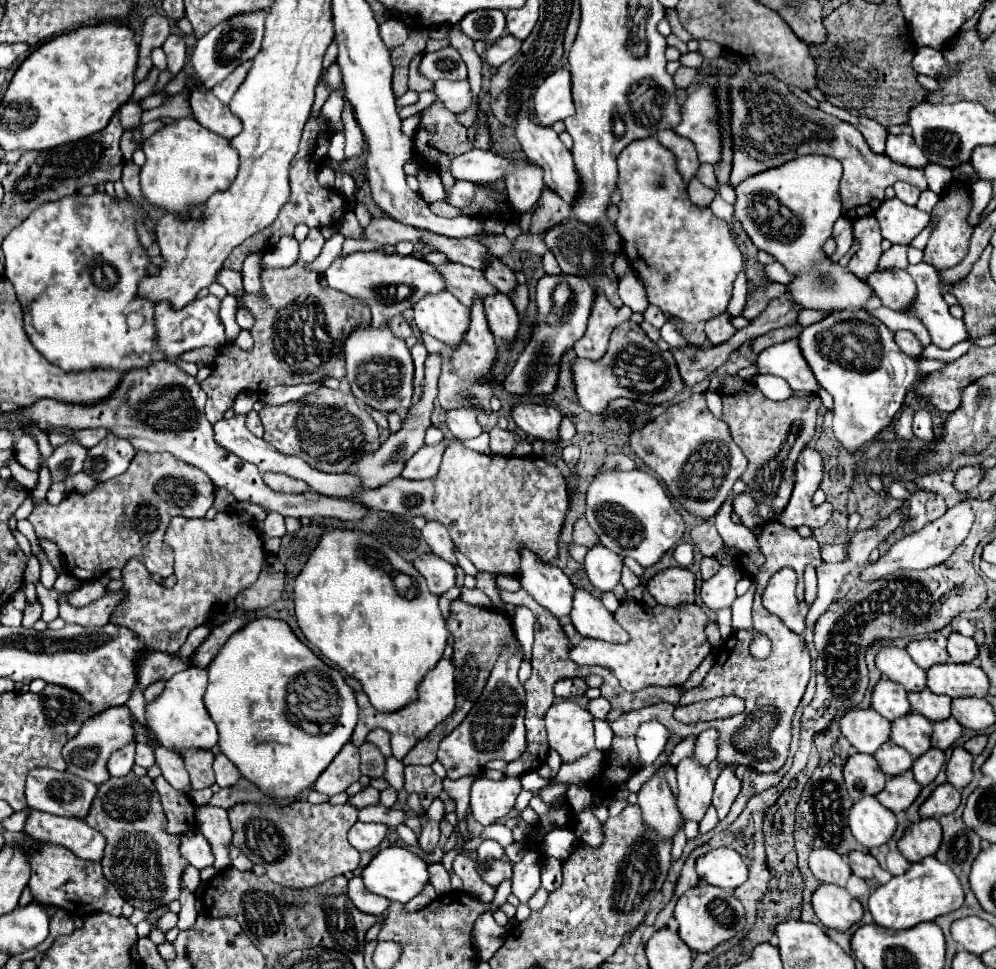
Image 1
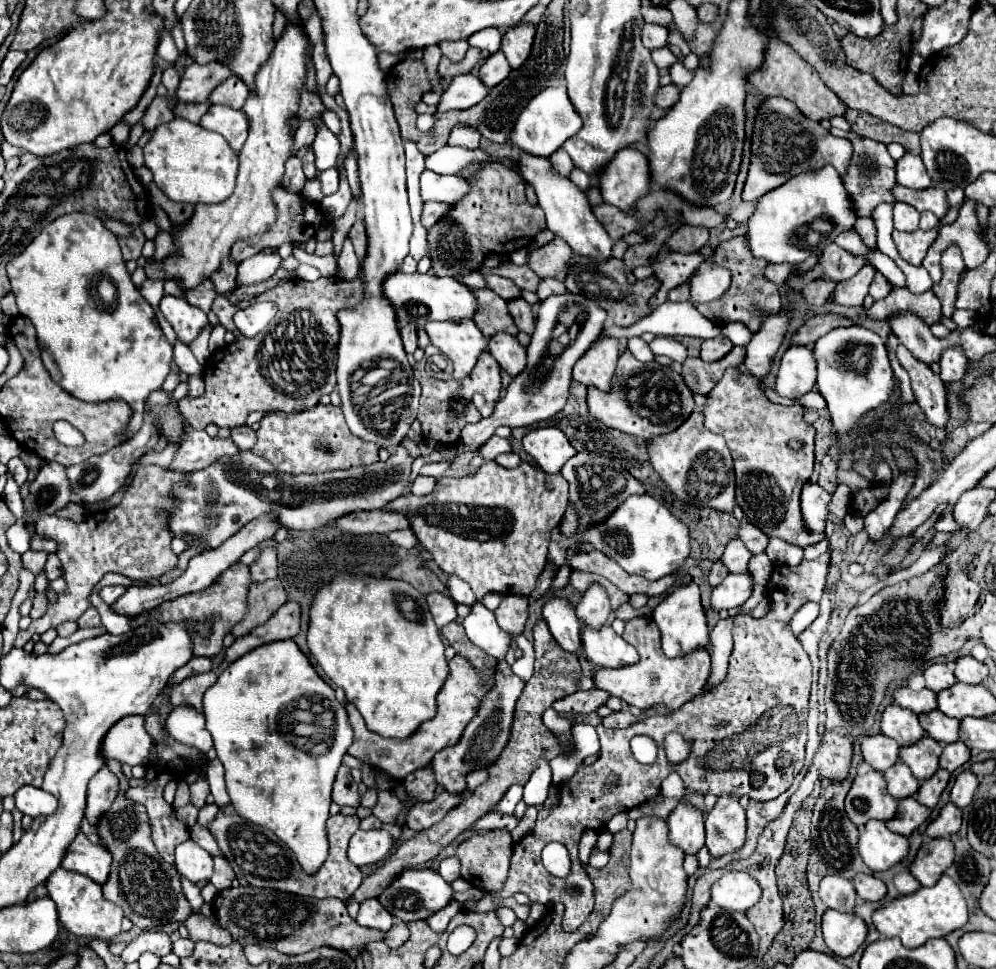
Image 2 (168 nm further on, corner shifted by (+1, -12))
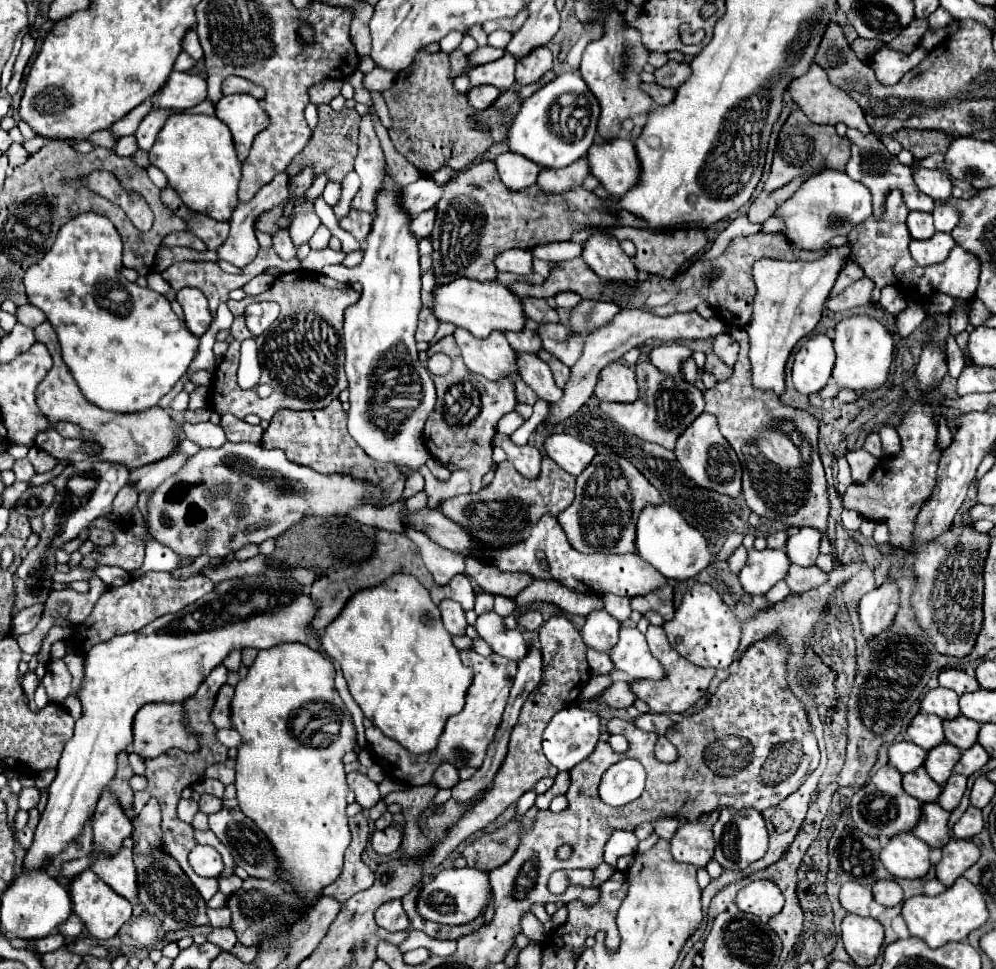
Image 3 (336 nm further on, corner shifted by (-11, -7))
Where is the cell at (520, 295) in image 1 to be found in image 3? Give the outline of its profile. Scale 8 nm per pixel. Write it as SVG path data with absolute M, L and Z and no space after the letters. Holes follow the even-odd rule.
M544 348L539 351L538 356L550 367L556 385L563 389L568 381L570 368L548 353Z

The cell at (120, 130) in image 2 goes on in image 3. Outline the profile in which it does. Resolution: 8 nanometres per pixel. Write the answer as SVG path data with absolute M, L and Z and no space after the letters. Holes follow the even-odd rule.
M104 129L104 131L98 131L98 133L92 133L90 137L88 137L88 141L92 141L92 143L96 143L96 145L100 145L100 147L108 147L108 149L112 149L112 147L116 147L116 143L118 143L118 139L108 131L108 129Z

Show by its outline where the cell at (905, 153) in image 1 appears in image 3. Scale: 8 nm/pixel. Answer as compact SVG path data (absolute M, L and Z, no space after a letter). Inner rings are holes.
M918 167L912 173L914 183L918 185L918 189L922 193L926 193L932 199L946 199L950 197L952 191L952 183L950 177L942 171L942 169L926 169L926 167Z

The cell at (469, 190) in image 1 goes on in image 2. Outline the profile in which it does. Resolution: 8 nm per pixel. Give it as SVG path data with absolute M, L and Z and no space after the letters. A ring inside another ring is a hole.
M426 202L422 208L422 226L426 230L430 230L446 212L450 210L450 204L442 204L442 202Z

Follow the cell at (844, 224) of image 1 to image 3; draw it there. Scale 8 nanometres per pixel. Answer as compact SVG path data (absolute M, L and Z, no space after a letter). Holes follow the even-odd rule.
M892 191L888 195L888 209L886 215L876 221L874 217L868 217L860 225L856 225L848 239L850 239L850 259L864 269L866 277L870 277L876 287L884 287L886 283L900 285L903 294L908 299L914 299L918 303L928 303L938 292L948 293L950 297L962 297L970 301L978 287L980 277L980 259L978 255L966 251L964 247L956 245L952 247L946 261L931 266L920 267L914 263L908 251L908 227L906 227L906 215L908 207L902 203L900 191Z

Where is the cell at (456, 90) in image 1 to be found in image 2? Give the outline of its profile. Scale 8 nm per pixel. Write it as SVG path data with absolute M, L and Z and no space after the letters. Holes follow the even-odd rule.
M430 46L430 48L426 48L426 50L424 50L424 58L422 58L422 60L424 60L424 64L426 64L426 68L428 68L428 76L430 76L432 84L434 84L434 90L438 90L438 88L440 88L440 82L438 82L438 78L436 78L440 56L442 56L440 46Z

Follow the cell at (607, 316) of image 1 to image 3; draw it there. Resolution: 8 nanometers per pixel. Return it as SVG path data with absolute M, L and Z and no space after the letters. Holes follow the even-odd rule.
M614 361L608 367L604 367L598 375L594 395L600 401L632 403L638 395L636 375L634 375L632 367L628 367L624 361Z

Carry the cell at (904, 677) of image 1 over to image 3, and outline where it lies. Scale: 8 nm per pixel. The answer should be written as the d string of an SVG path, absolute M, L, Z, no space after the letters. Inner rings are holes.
M944 687L930 689L924 695L922 703L920 703L920 711L934 713L940 719L954 719L960 713L960 709L958 709L958 695L954 691L950 691L950 689L944 689Z

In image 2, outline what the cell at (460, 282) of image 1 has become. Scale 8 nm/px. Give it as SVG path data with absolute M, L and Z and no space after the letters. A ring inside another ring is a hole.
M484 288L484 290L474 290L474 296L478 298L478 314L474 316L474 322L476 326L484 332L484 336L494 336L498 332L506 332L506 334L512 334L516 336L518 334L518 328L504 304L504 300L490 292L490 288Z

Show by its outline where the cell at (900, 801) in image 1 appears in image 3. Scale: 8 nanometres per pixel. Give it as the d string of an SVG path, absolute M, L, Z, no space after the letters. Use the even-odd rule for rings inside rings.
M924 803L918 825L912 829L916 837L926 841L930 847L942 847L948 837L948 817L950 813L938 803Z

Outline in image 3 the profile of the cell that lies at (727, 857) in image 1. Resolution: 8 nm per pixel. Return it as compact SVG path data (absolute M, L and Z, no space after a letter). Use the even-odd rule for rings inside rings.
M758 879L748 885L744 885L736 895L736 905L740 911L758 915L758 917L772 917L782 909L782 893L780 889L766 881Z

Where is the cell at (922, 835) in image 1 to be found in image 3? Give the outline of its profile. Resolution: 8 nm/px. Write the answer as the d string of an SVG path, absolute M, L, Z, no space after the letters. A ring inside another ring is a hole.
M950 839L942 847L942 859L936 865L936 877L950 887L968 867L978 861L978 847L970 839Z

